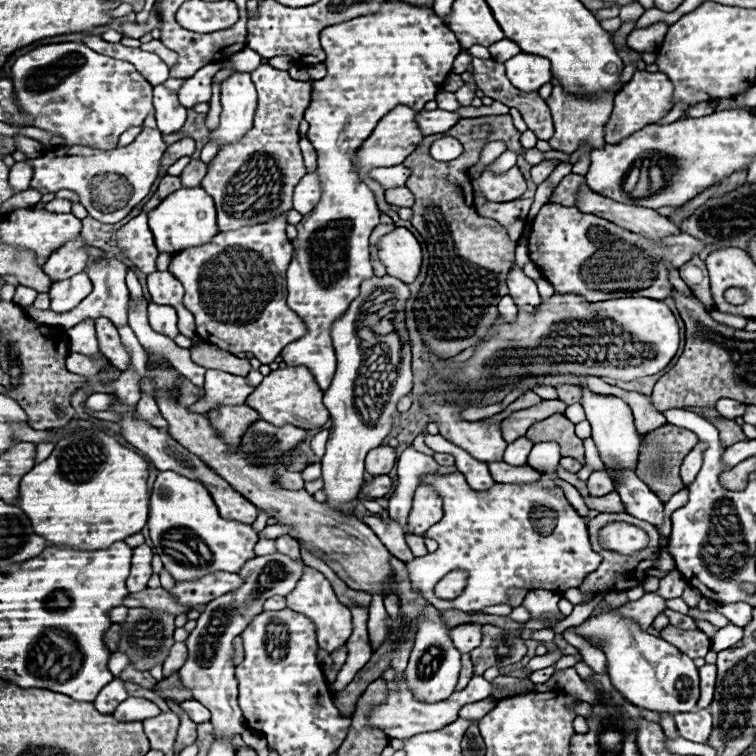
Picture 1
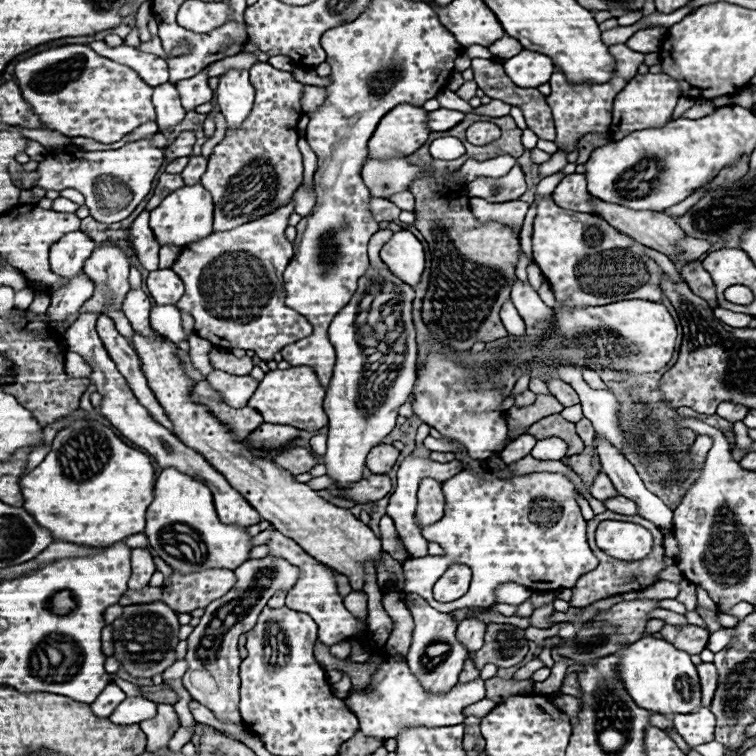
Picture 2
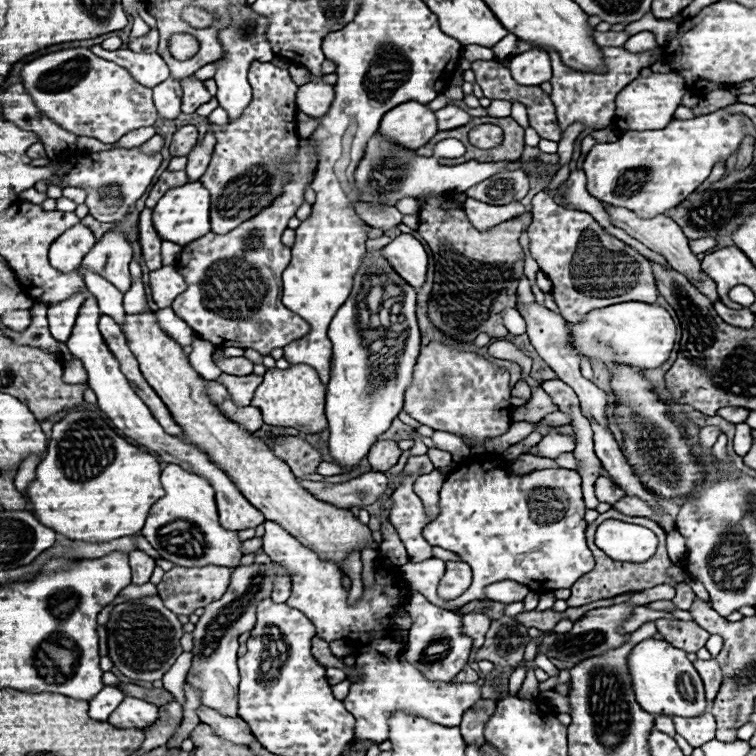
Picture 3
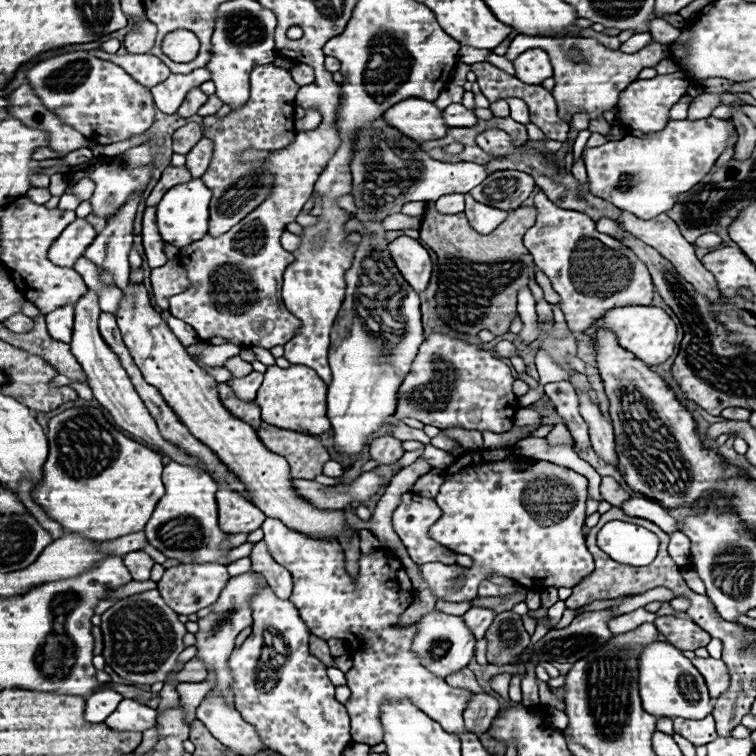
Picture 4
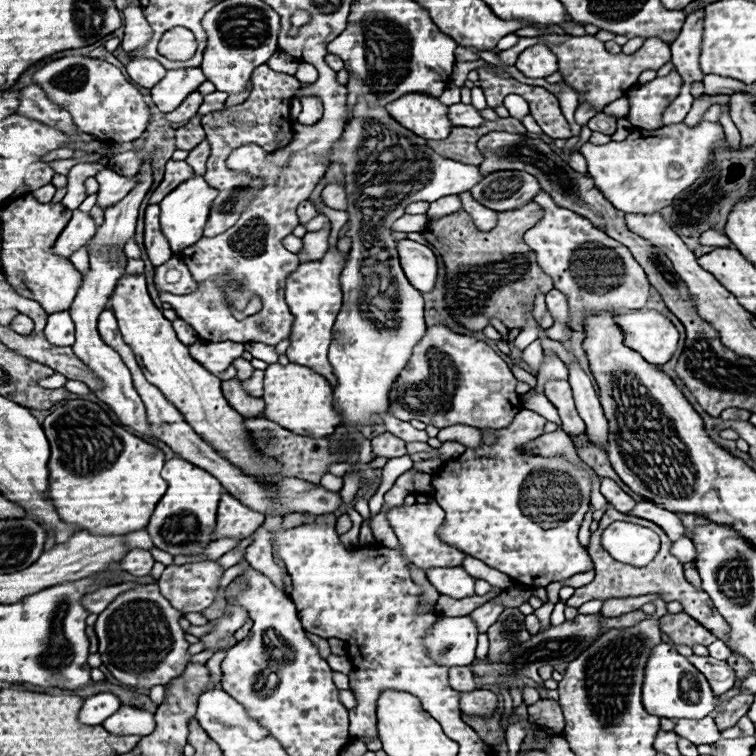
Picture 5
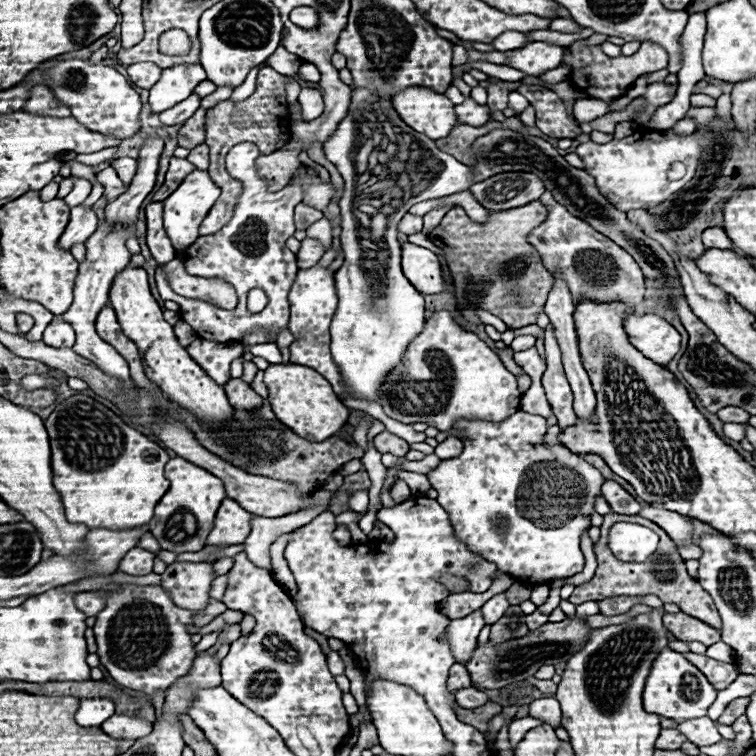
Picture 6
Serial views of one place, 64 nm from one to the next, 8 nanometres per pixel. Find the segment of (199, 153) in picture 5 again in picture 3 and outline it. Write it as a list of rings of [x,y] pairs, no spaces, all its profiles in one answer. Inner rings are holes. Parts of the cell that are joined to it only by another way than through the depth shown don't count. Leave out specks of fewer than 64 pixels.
[[[206,134],[204,140],[188,154],[186,172],[188,172],[188,178],[190,178],[190,180],[200,180],[200,176],[206,172],[210,160],[212,160],[214,144],[216,144],[214,134]]]

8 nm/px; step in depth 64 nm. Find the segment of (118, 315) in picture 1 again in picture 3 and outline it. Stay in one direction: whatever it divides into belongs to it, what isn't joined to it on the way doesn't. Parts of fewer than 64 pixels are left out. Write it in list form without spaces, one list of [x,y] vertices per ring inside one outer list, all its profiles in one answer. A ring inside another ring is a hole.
[[[122,228],[108,230],[94,248],[84,256],[82,264],[108,282],[112,282],[120,292],[130,290],[130,270],[128,264],[132,260],[132,248]]]

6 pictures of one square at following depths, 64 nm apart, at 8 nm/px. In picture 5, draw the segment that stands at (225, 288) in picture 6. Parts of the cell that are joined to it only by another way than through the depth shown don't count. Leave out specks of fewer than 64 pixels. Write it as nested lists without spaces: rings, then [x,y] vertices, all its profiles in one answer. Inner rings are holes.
[[[170,258],[166,264],[156,268],[154,282],[158,290],[166,290],[172,294],[192,294],[198,290],[198,282],[188,272],[186,264],[180,258]]]

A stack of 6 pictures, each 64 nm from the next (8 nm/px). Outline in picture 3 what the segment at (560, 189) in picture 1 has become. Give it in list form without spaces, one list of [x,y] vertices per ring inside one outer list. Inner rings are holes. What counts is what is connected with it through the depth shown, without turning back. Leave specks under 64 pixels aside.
[[[578,168],[572,170],[572,174],[570,174],[570,178],[568,178],[568,188],[566,188],[564,200],[568,200],[568,202],[572,204],[572,208],[578,208],[578,210],[584,210],[584,212],[592,214],[592,216],[598,220],[598,224],[600,224],[608,234],[612,234],[612,236],[624,240],[626,244],[630,244],[630,246],[634,246],[634,248],[640,244],[638,240],[630,238],[624,230],[620,230],[618,226],[614,226],[614,224],[610,222],[608,214],[604,212],[602,204],[586,192],[586,176],[584,176],[582,170],[578,170]]]

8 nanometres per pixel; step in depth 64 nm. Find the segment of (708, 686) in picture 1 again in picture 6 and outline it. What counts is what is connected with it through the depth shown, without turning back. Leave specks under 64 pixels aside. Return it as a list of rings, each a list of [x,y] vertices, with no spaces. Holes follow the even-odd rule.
[[[686,652],[684,654],[692,664],[696,664],[696,668],[700,668],[710,684],[714,684],[718,690],[726,688],[728,684],[732,684],[736,680],[736,676],[740,674],[738,668],[734,664],[726,664],[726,662],[718,662],[718,660],[712,660],[704,654],[694,654],[694,652]]]

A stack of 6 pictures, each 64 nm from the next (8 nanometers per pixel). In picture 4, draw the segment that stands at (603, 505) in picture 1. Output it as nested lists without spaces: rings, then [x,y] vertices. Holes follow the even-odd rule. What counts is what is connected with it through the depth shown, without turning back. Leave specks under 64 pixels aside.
[[[632,496],[628,502],[624,502],[622,508],[628,516],[640,516],[640,518],[652,520],[666,534],[674,534],[678,530],[678,520],[672,518],[664,506],[660,506],[654,500],[648,500],[644,496]]]

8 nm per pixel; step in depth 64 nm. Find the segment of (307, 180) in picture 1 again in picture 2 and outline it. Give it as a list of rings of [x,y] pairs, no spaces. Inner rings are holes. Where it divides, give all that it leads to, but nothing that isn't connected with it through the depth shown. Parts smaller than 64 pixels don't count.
[[[300,186],[296,192],[296,214],[300,214],[302,218],[308,216],[314,208],[314,202],[316,202],[314,198],[316,198],[314,194],[308,194],[308,190],[304,186]]]

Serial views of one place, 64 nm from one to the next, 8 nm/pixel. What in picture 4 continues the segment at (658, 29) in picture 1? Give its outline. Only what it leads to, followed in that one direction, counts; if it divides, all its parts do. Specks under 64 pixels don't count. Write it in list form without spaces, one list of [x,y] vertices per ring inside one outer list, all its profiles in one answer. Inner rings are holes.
[[[634,34],[628,42],[624,42],[622,46],[620,46],[620,50],[622,52],[628,52],[628,54],[632,54],[632,52],[638,52],[640,48],[644,48],[644,44],[648,44],[648,40],[652,40],[652,36],[650,34]]]

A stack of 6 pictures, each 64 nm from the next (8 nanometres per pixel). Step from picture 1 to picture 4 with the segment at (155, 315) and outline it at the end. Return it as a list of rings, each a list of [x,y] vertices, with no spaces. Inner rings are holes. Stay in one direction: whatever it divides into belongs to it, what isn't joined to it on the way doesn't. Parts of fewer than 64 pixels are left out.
[[[162,312],[162,316],[164,316],[164,320],[168,322],[168,326],[172,328],[172,332],[178,336],[178,340],[180,340],[184,346],[188,346],[188,344],[196,344],[196,342],[198,342],[198,336],[196,336],[196,332],[192,330],[192,326],[184,324],[180,318],[170,316],[168,312]]]

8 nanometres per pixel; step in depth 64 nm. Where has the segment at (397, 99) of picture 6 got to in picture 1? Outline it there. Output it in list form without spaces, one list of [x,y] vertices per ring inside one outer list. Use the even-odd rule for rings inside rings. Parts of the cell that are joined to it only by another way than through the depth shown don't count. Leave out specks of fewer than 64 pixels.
[[[396,106],[392,112],[388,112],[388,114],[378,122],[378,126],[374,128],[374,132],[364,140],[362,148],[358,148],[358,152],[356,152],[354,162],[356,162],[356,166],[358,166],[358,174],[360,174],[360,178],[374,190],[378,208],[380,208],[382,212],[388,210],[388,204],[384,202],[384,190],[380,188],[380,184],[376,184],[374,180],[368,178],[368,168],[400,164],[400,162],[404,162],[404,158],[406,158],[408,154],[414,152],[414,148],[416,148],[416,146],[420,144],[420,140],[424,138],[422,130],[418,128],[416,114],[418,114],[418,112],[412,110],[412,108],[408,108],[408,106]]]

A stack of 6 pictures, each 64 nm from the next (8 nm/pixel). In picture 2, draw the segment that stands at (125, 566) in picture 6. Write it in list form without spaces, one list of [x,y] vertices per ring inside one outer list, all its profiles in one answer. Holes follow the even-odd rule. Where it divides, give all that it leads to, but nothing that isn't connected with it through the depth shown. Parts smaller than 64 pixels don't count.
[[[136,548],[132,550],[132,576],[128,586],[130,588],[144,588],[144,584],[150,582],[150,576],[156,572],[154,560],[148,550]]]

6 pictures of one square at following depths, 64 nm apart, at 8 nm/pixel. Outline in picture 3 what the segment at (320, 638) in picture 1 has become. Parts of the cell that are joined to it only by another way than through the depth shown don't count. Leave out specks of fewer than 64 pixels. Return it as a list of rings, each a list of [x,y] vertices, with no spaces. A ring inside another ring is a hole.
[[[266,520],[264,528],[264,552],[292,572],[292,596],[286,604],[304,612],[304,616],[316,626],[318,638],[327,642],[344,638],[356,646],[356,672],[362,674],[362,678],[350,684],[350,694],[344,700],[346,710],[356,718],[354,738],[372,740],[374,744],[384,742],[388,738],[388,716],[396,710],[424,716],[446,728],[460,726],[462,714],[480,698],[480,686],[428,680],[406,660],[406,644],[396,642],[394,630],[384,630],[382,626],[382,618],[392,618],[396,608],[410,596],[402,574],[396,570],[380,570],[378,562],[374,562],[374,584],[364,588],[364,594],[356,604],[348,604],[348,590],[342,586],[344,574],[338,564],[320,560],[312,548],[300,544],[300,540],[272,520]]]

